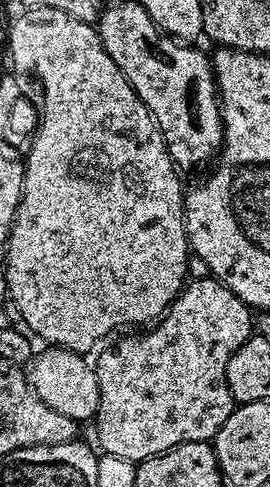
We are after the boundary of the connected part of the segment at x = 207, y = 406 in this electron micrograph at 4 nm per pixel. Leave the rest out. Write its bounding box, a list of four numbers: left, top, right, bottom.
[93,278,253,462]

